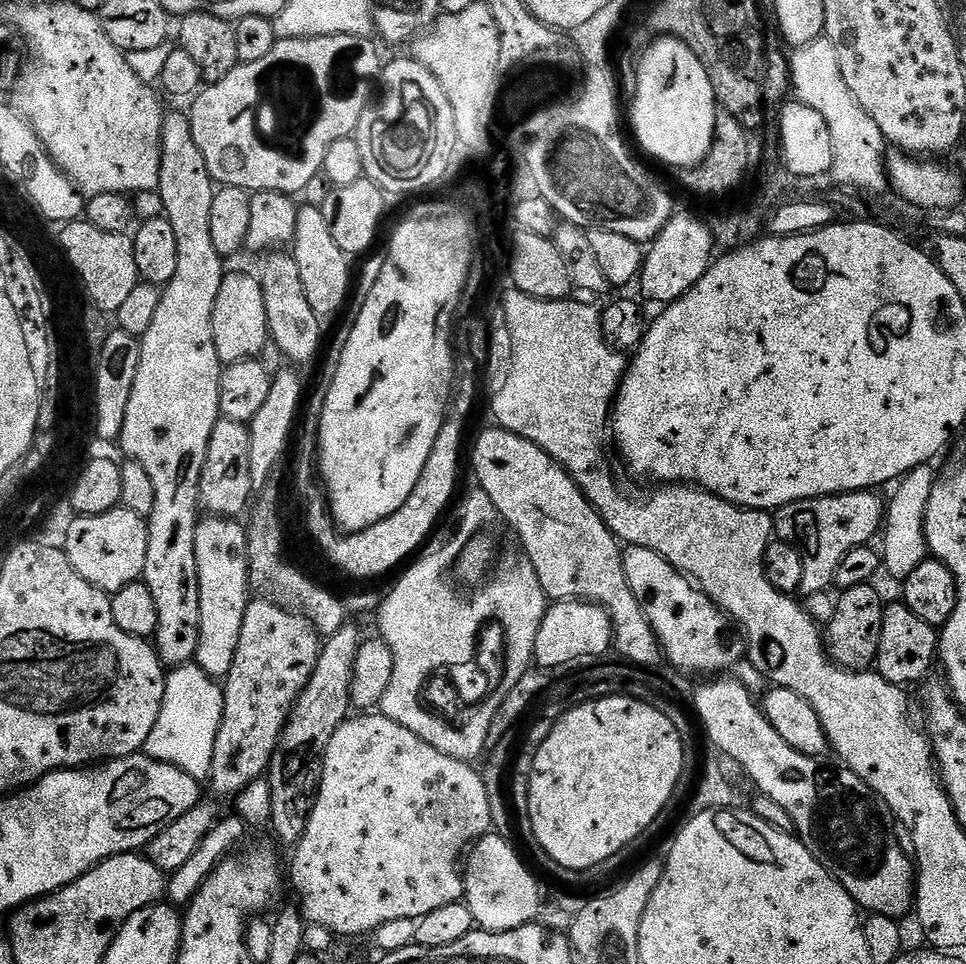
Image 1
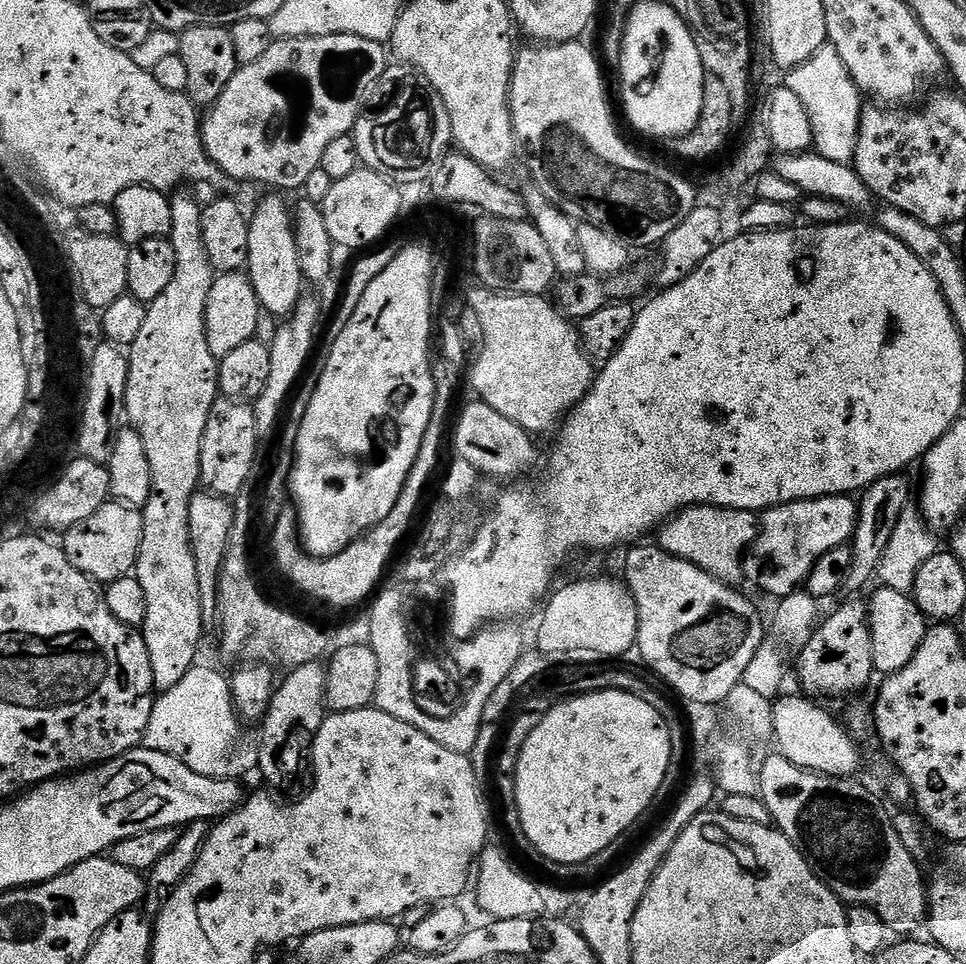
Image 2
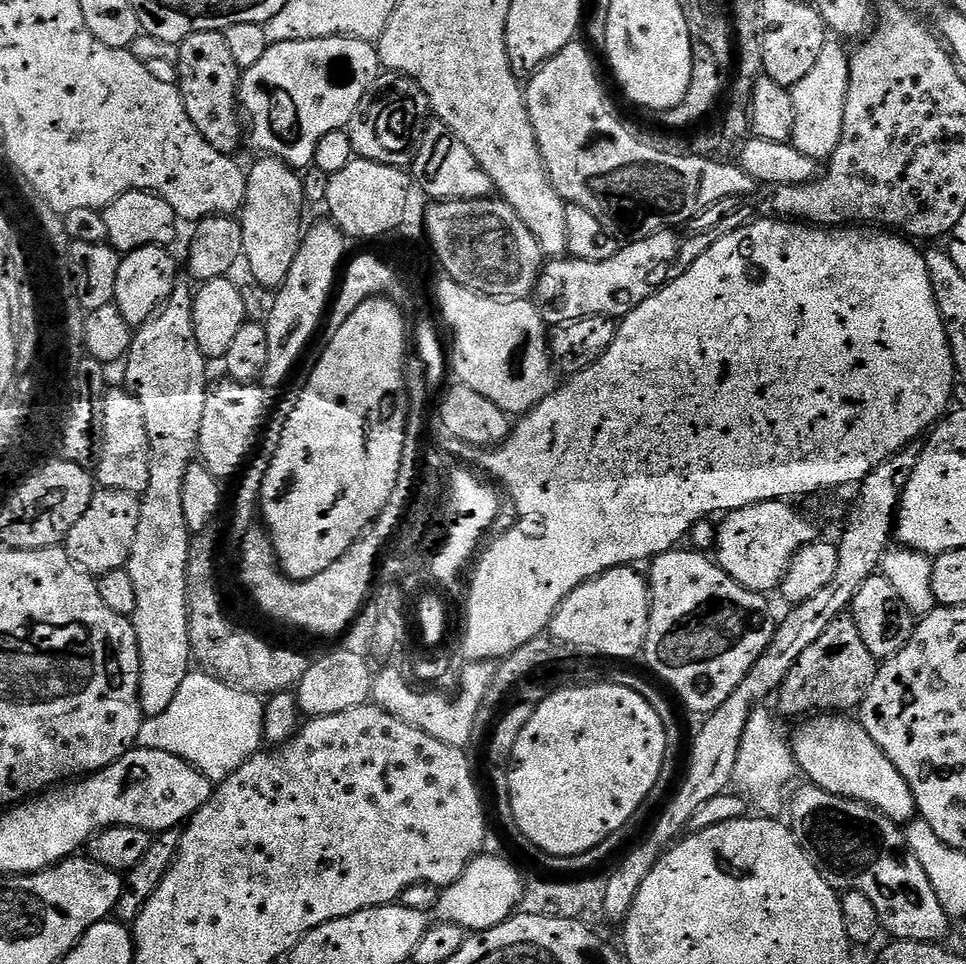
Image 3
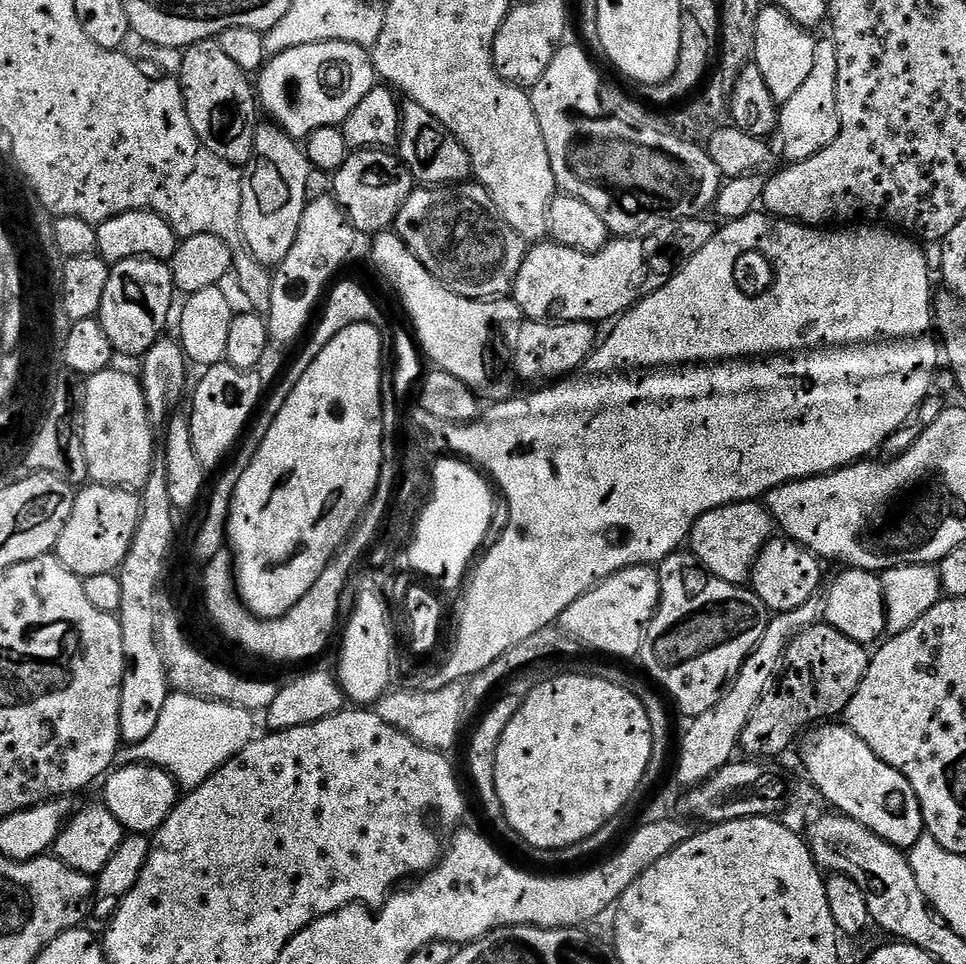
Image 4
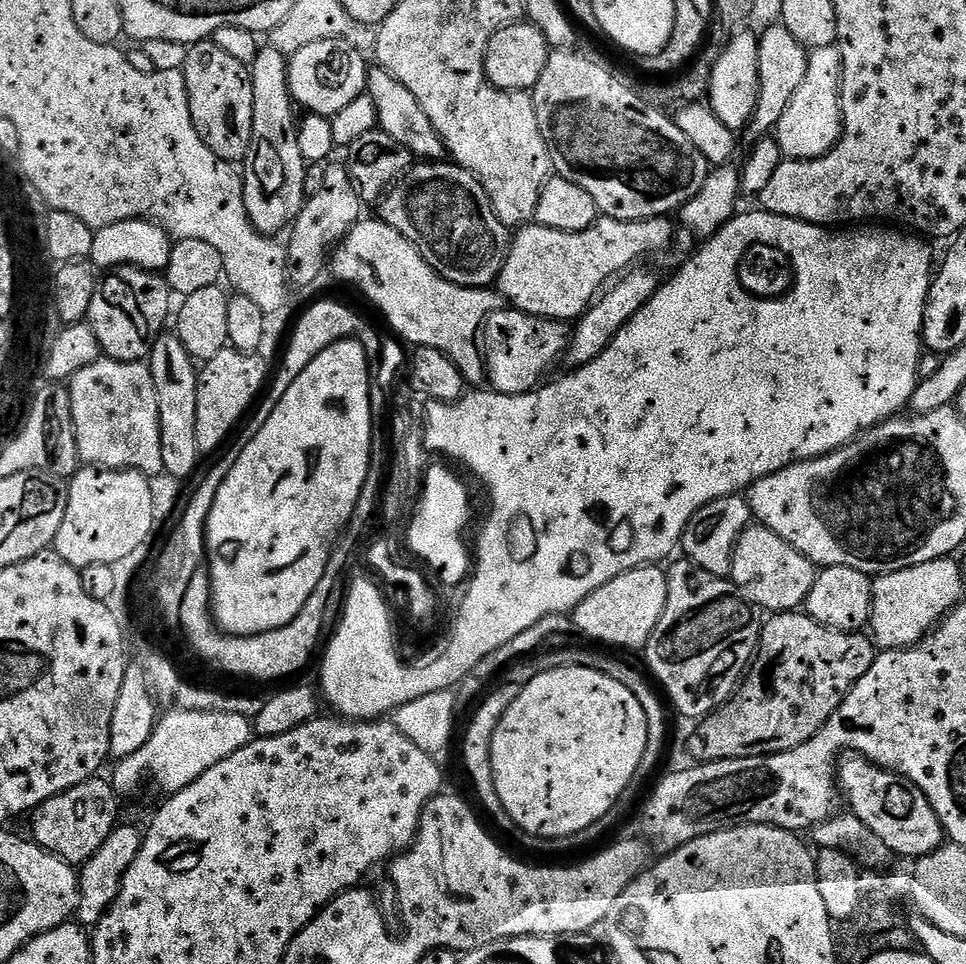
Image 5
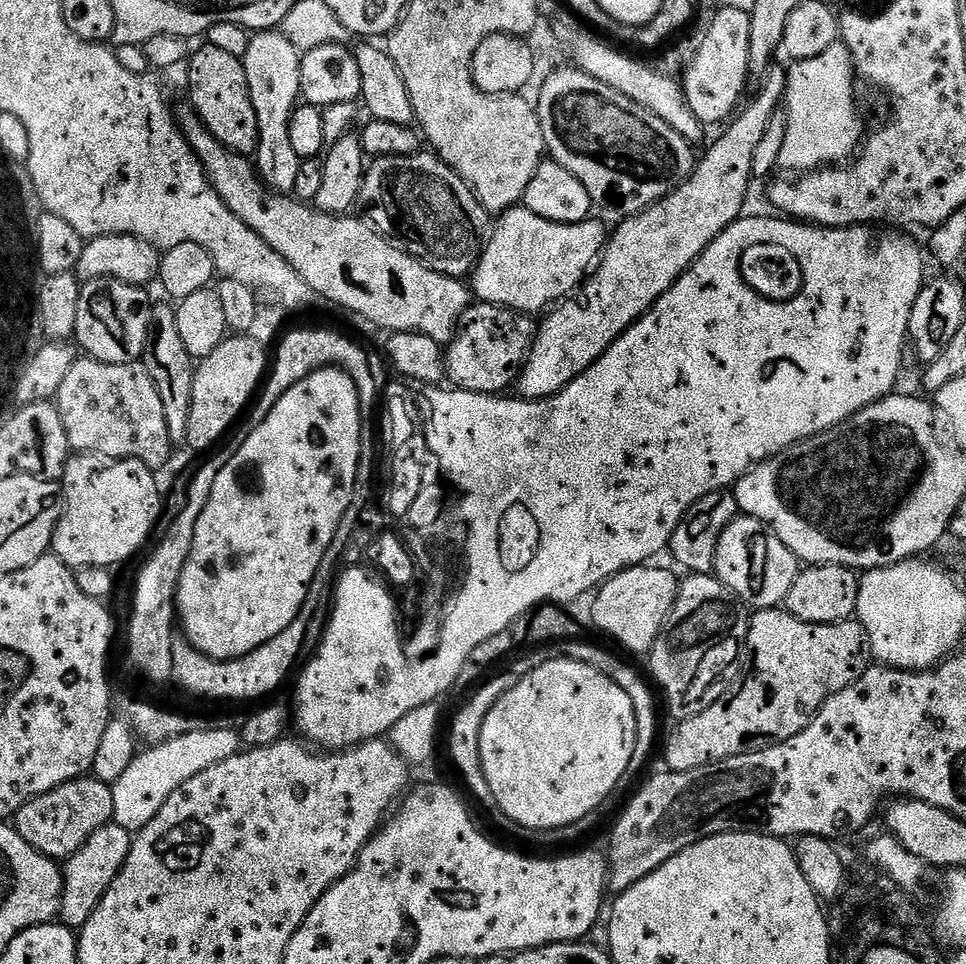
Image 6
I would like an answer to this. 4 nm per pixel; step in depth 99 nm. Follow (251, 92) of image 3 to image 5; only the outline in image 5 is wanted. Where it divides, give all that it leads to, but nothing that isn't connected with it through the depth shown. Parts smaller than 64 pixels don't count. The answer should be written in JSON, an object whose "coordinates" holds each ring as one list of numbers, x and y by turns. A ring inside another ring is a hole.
{"coordinates":[[341,40,314,42,314,46,298,50,288,62,288,89,293,101,317,116,331,118,338,114,342,106,350,106,354,98,365,95,370,68,368,64,364,65,364,60,365,53]]}

